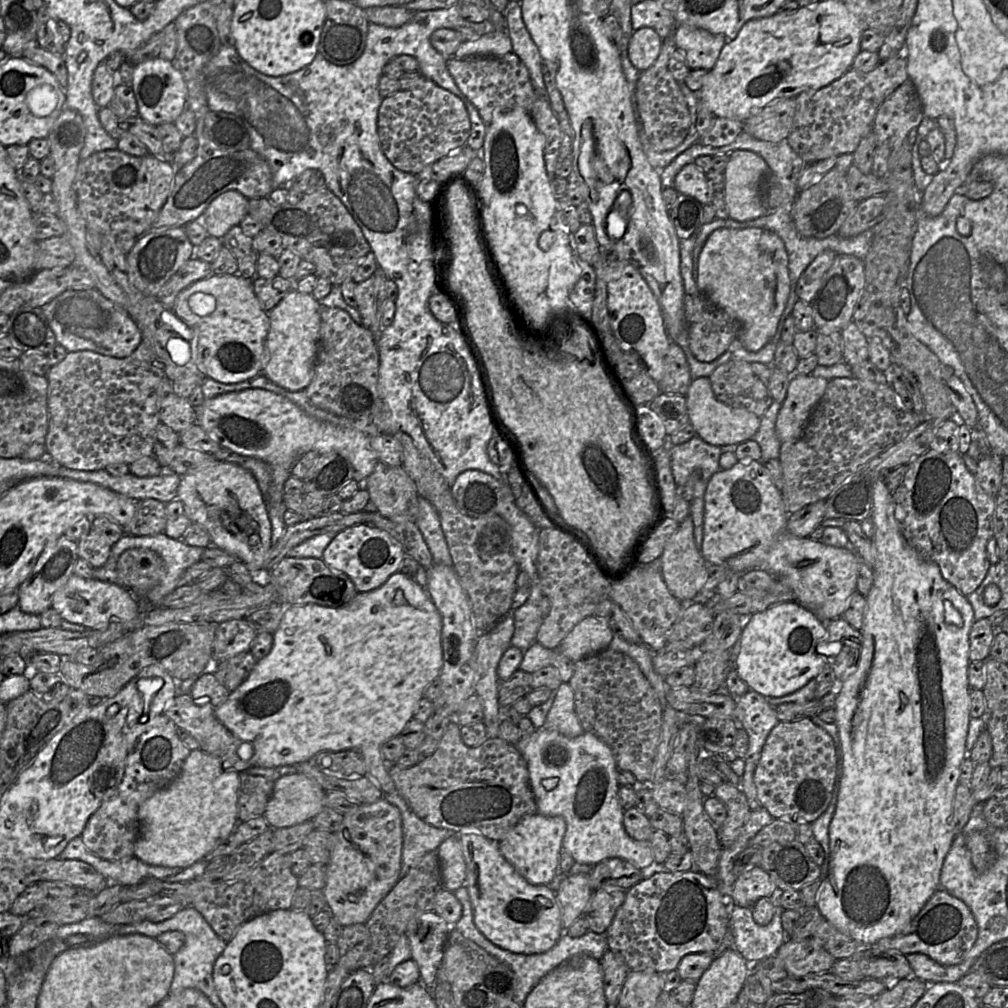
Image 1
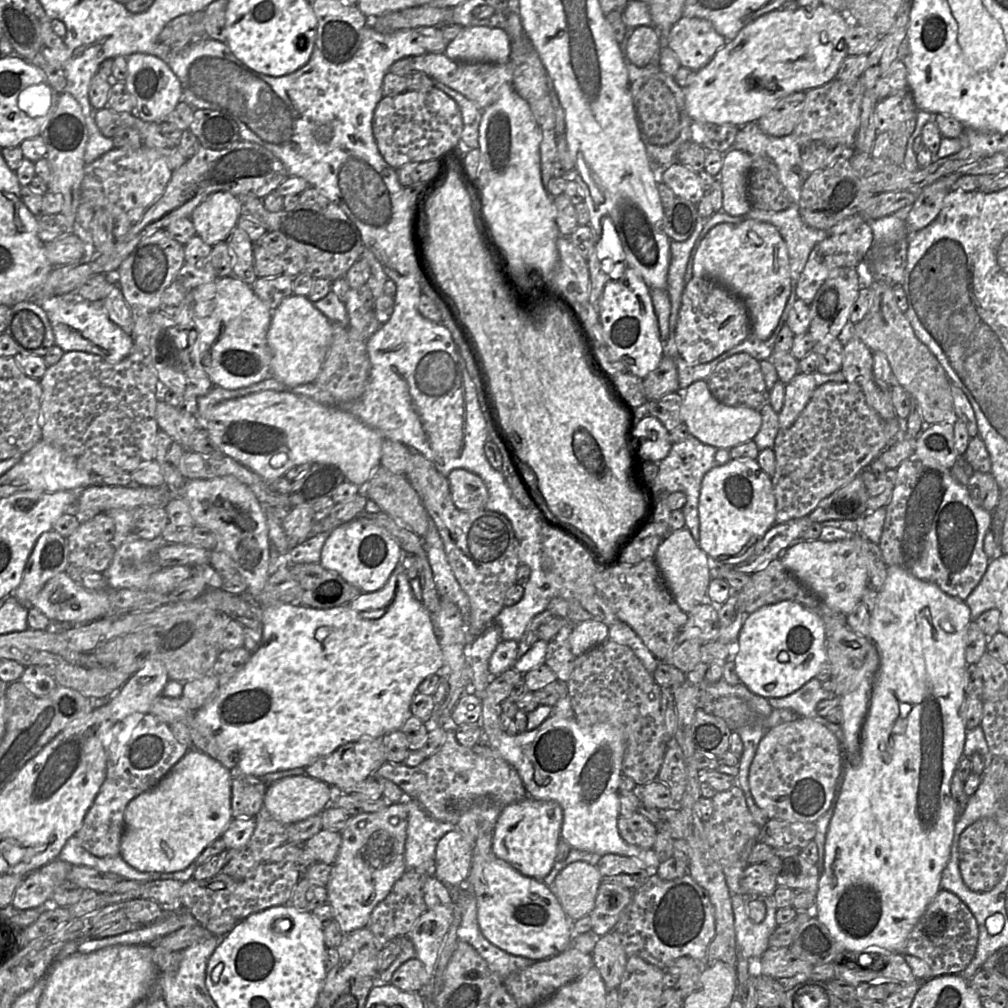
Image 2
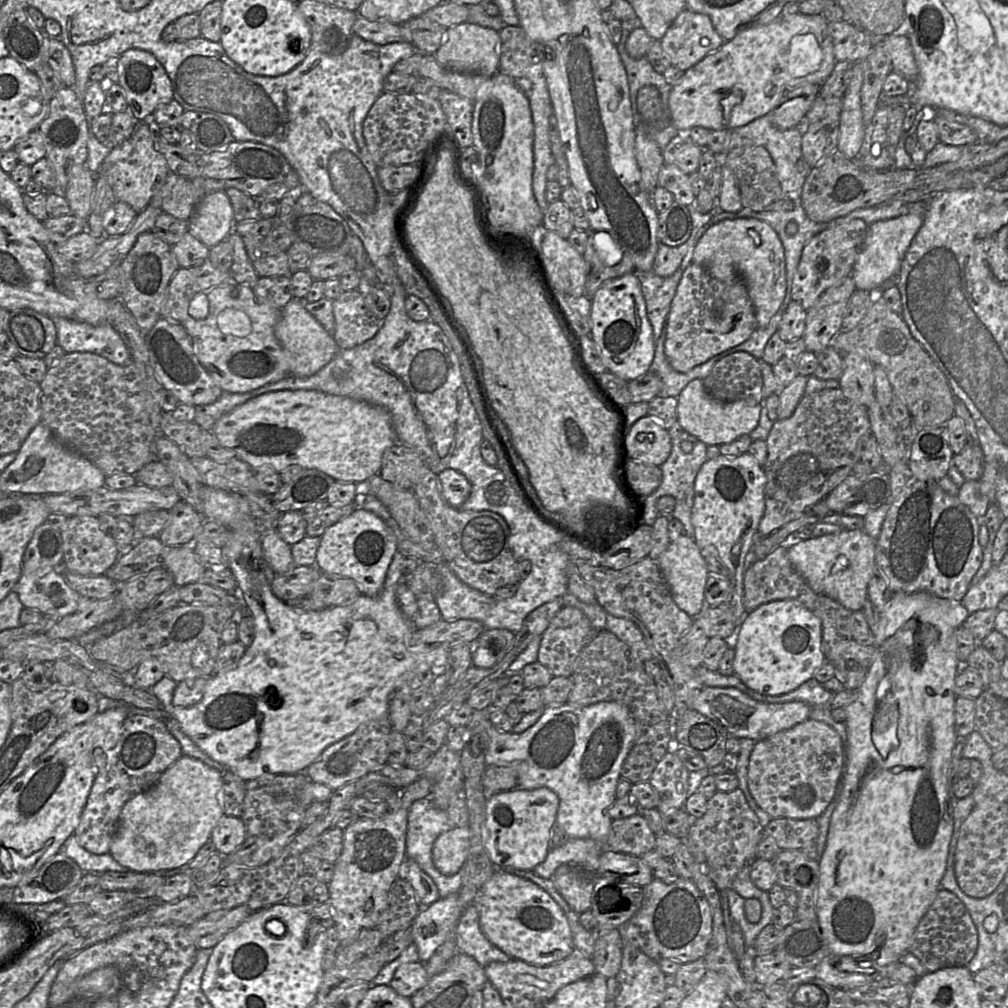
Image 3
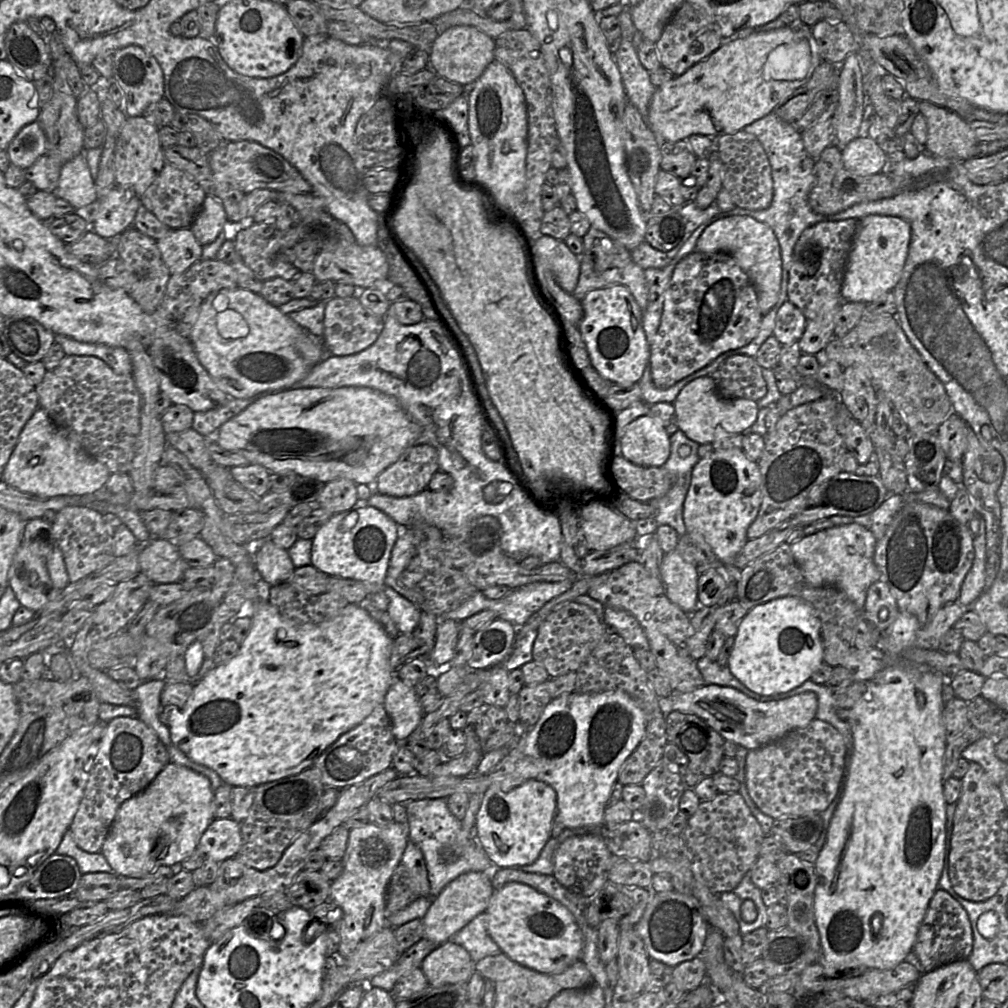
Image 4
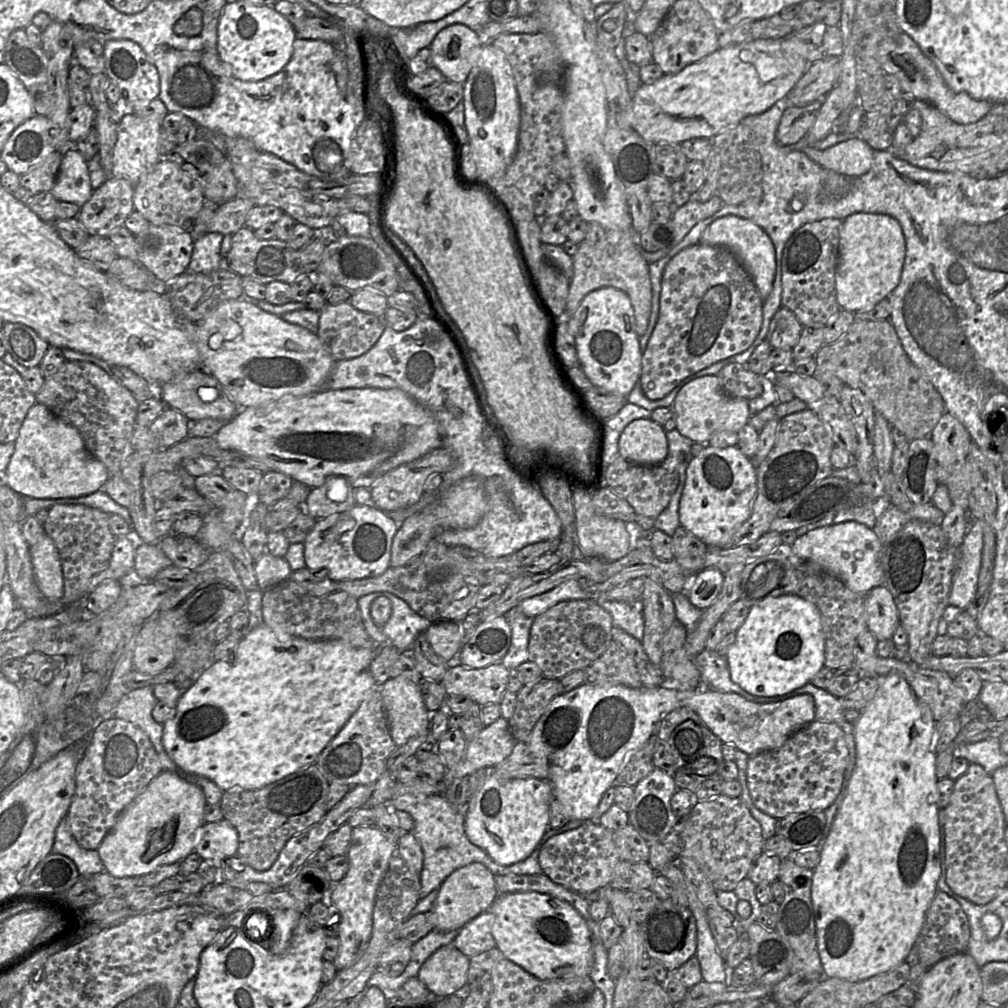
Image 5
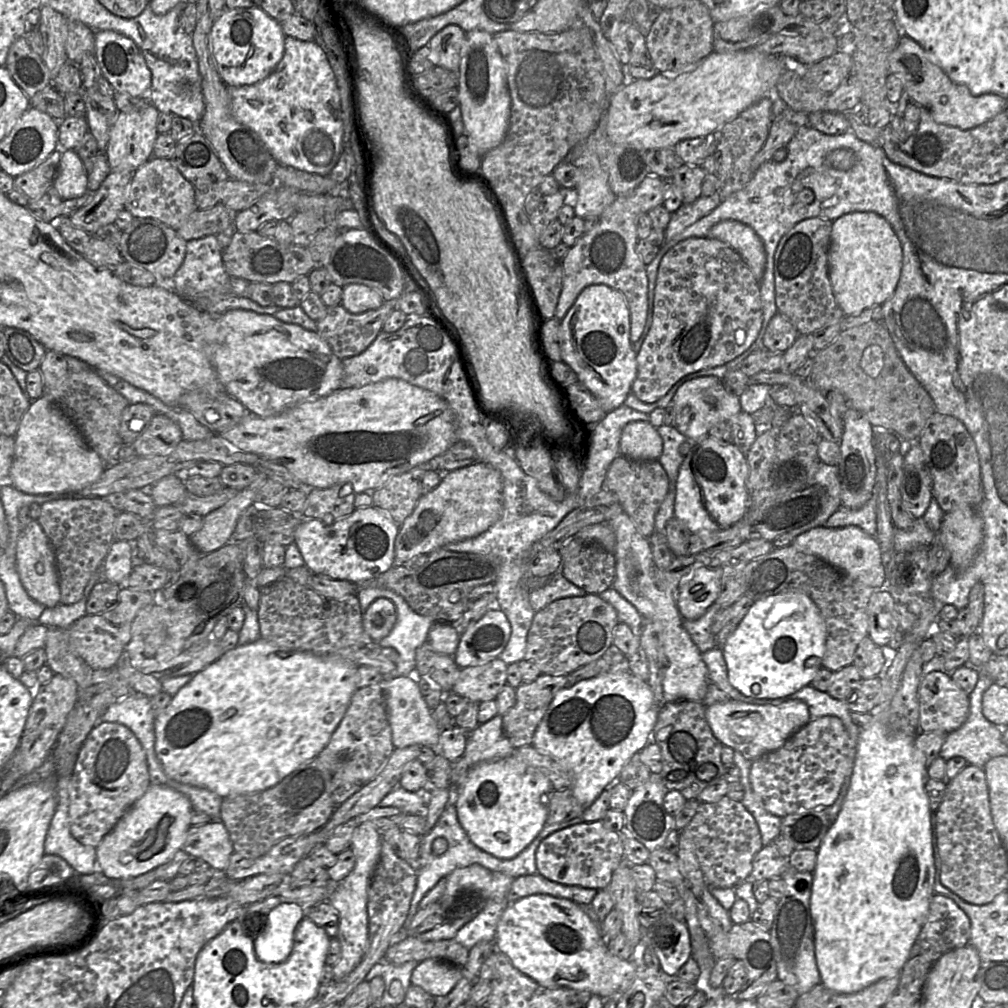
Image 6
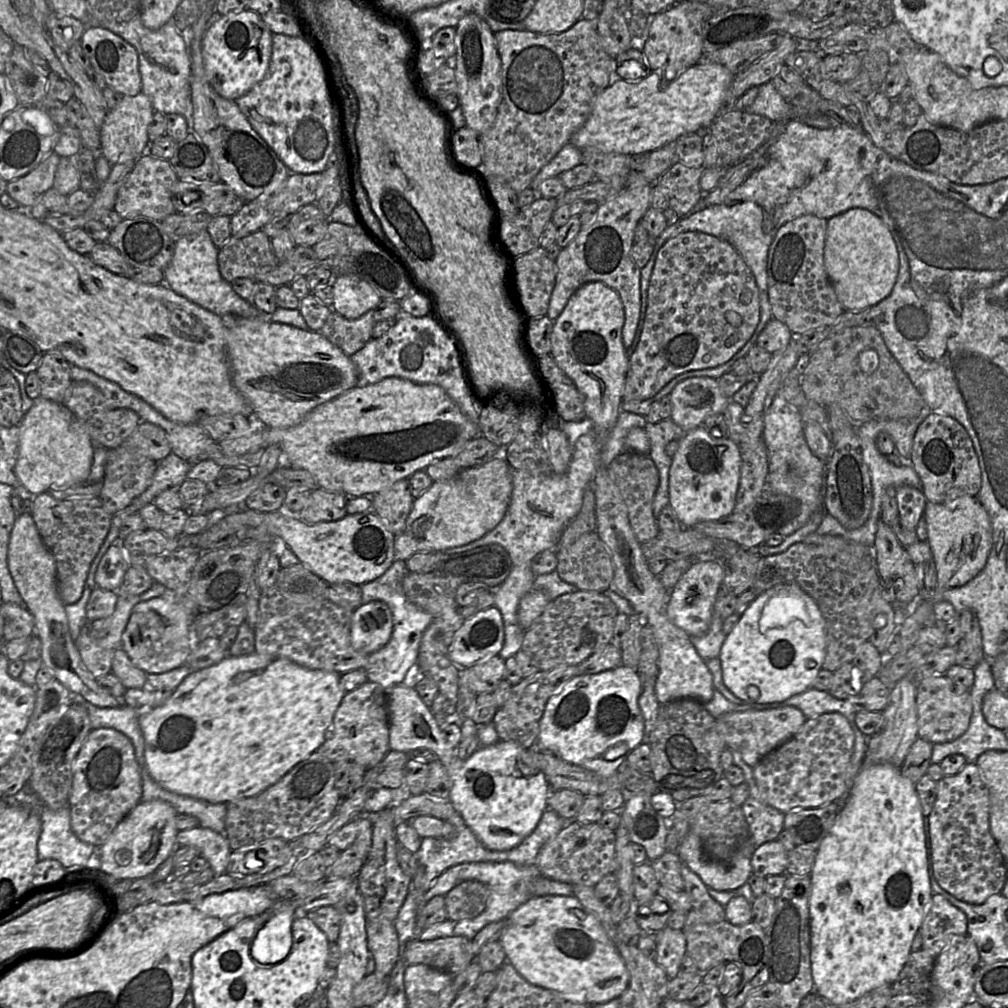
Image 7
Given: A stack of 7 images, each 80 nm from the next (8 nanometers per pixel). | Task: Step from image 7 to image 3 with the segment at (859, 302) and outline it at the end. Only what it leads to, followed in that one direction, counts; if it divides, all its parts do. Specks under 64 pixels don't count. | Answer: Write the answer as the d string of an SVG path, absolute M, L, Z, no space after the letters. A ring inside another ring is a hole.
M909 213L887 220L869 220L863 246L850 274L856 290L884 291L896 285L904 256L923 221L922 213Z

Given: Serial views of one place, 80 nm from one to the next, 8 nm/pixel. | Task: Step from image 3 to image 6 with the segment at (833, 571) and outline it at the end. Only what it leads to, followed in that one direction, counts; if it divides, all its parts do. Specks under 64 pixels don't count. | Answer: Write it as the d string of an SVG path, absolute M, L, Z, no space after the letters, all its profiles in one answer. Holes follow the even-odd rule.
M857 526L816 527L796 536L791 545L804 553L821 558L849 578L869 587L880 588L885 581L885 569L877 539Z

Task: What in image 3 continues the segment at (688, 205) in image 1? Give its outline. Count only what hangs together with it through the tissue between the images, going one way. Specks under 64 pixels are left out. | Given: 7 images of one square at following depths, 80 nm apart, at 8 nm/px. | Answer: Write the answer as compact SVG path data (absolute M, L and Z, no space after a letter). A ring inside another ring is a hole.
M673 202L670 208L659 213L658 239L660 244L675 247L684 244L692 230L688 206Z

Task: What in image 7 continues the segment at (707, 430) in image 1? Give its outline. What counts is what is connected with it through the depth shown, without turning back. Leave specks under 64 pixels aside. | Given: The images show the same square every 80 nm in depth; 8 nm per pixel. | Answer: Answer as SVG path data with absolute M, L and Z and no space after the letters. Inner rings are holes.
M692 377L681 381L669 395L672 403L671 419L684 431L703 425L706 418L724 412L731 399L721 390L718 381L710 377Z

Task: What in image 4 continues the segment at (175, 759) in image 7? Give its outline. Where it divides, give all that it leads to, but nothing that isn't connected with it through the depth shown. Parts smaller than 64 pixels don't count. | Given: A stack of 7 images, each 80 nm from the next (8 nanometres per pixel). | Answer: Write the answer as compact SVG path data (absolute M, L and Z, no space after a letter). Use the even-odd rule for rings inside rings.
M252 555L234 565L226 558L218 558L213 567L221 572L221 576L223 572L235 571L244 588L245 598L254 603L251 628L234 658L225 664L214 666L196 684L193 684L193 691L184 706L171 707L168 728L172 744L193 762L214 770L224 783L232 787L255 786L298 774L311 767L315 759L342 734L360 724L377 706L383 705L385 694L394 682L394 671L391 670L390 665L393 639L388 636L382 625L358 604L348 604L334 618L320 624L296 625L284 619L277 608L269 602L258 601L257 584L262 578Z

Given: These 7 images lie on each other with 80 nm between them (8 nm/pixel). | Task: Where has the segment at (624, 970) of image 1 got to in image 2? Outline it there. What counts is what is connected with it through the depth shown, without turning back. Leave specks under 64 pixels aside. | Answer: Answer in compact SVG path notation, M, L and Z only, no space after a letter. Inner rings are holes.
M612 932L600 936L591 956L607 990L618 989L628 958L619 937Z

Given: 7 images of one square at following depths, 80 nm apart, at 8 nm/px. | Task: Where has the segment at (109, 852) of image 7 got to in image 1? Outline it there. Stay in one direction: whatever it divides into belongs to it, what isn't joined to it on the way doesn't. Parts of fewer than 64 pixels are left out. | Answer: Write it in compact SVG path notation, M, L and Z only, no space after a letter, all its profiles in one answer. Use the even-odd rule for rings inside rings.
M200 748L191 750L177 777L143 802L138 809L140 833L135 842L133 856L142 862L160 867L186 869L201 861L224 838L235 830L239 772L226 768L223 762Z

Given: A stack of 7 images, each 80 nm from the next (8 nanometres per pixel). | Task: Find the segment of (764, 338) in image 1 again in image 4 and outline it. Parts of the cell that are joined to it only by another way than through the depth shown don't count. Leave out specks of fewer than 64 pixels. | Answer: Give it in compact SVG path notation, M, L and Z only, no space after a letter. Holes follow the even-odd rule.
M728 216L711 223L700 235L695 251L704 254L726 252L732 256L754 285L760 312L765 315L776 304L782 281L779 242L766 224L749 216Z

